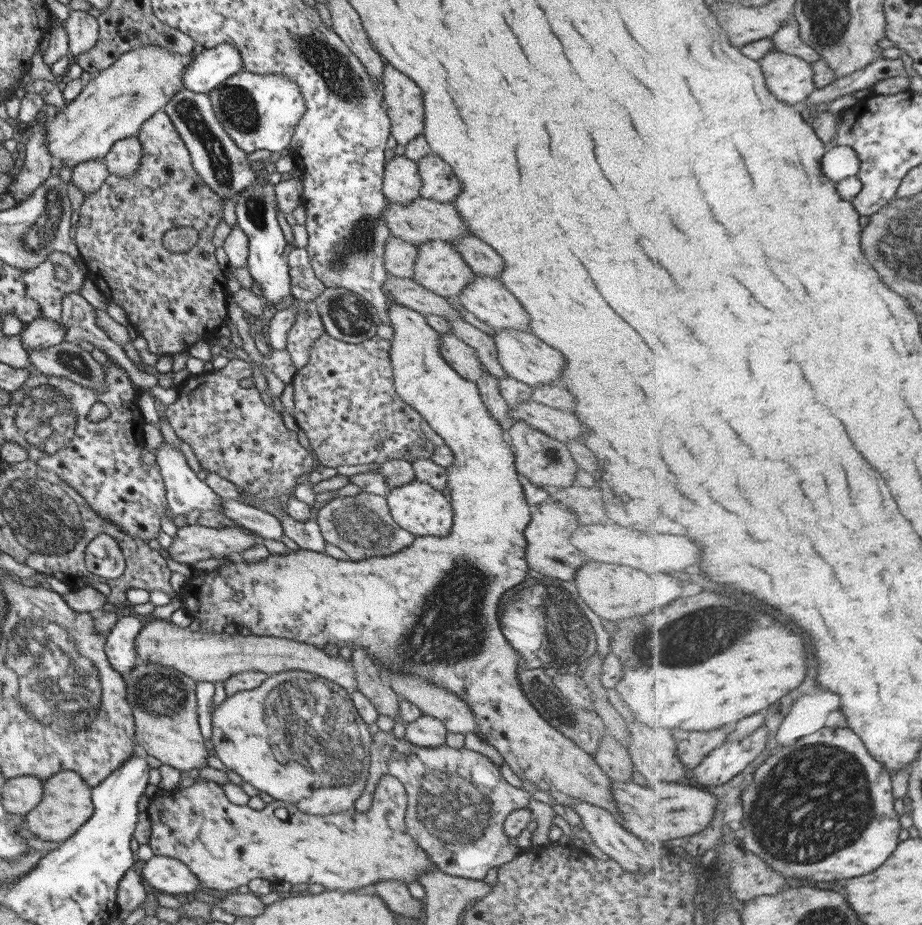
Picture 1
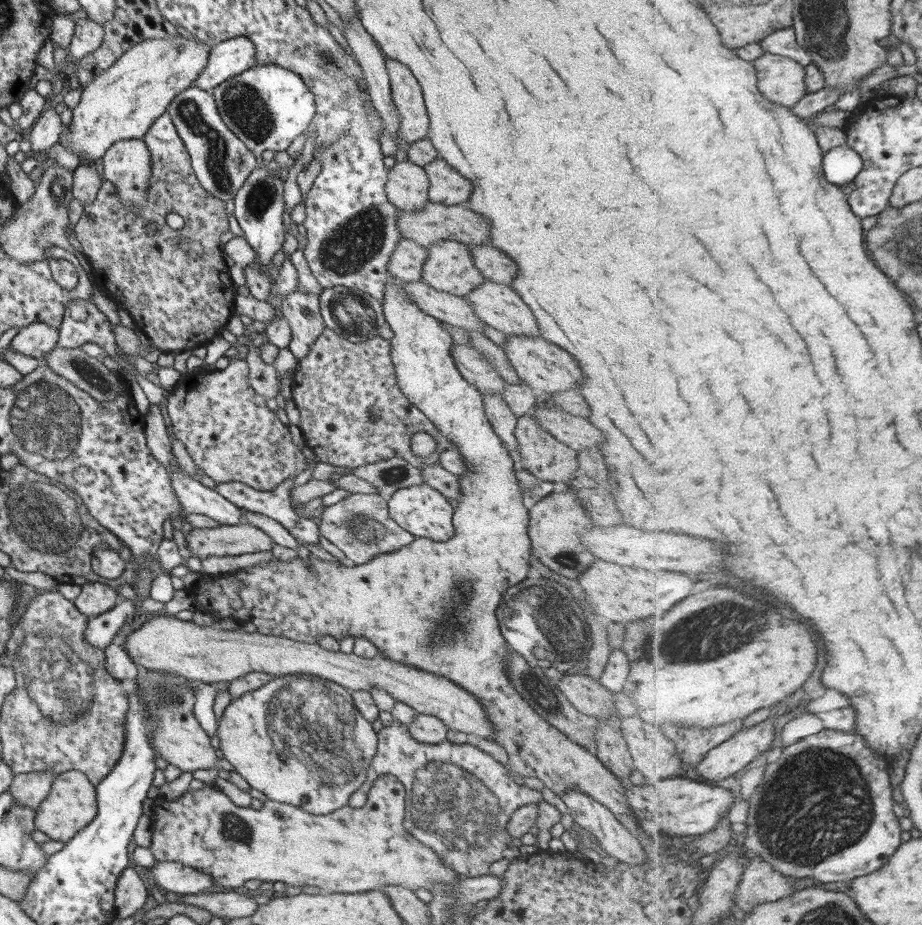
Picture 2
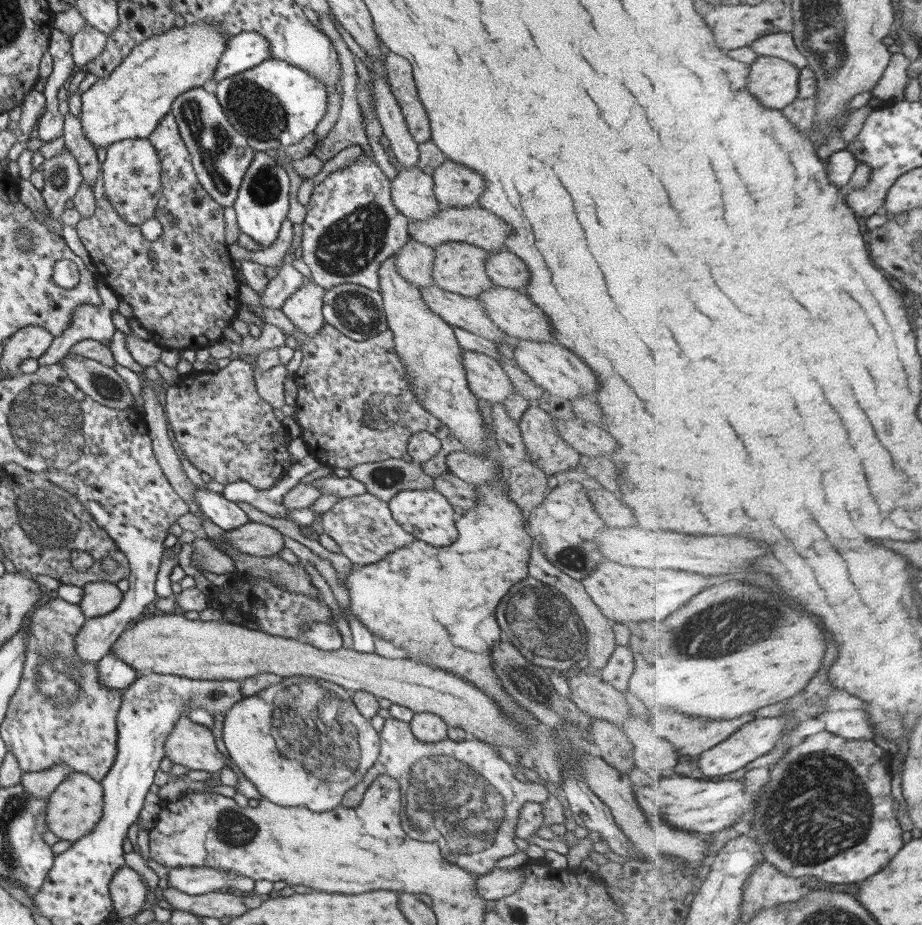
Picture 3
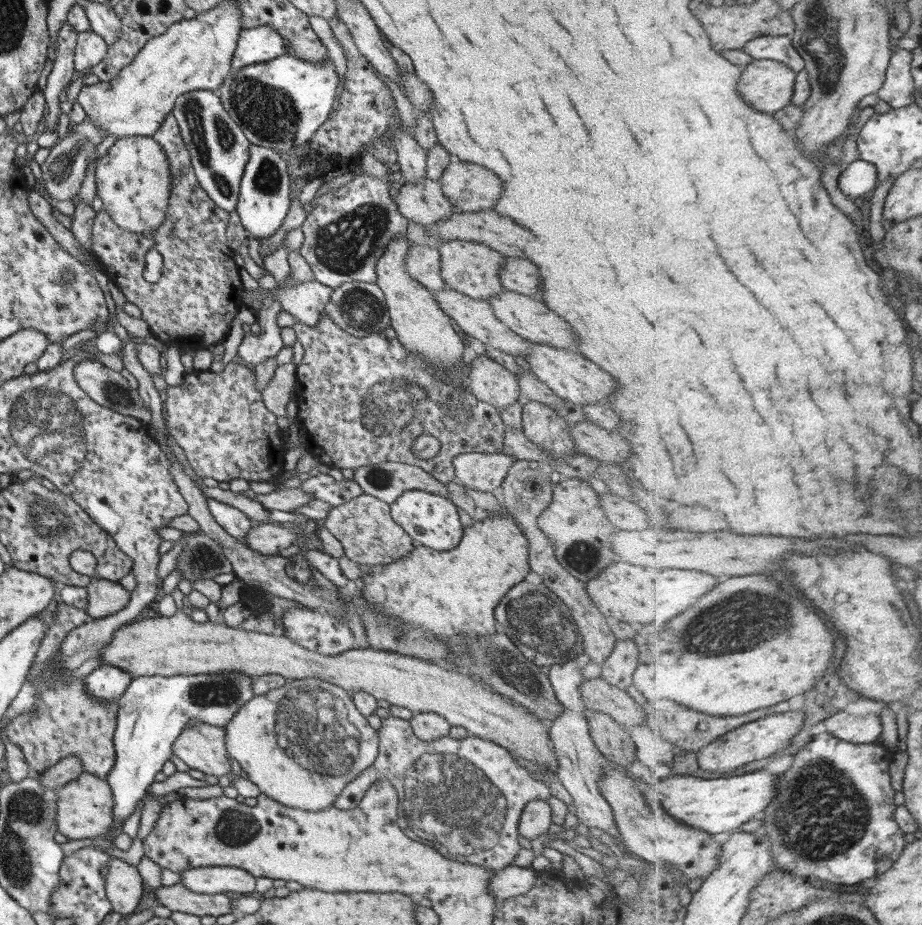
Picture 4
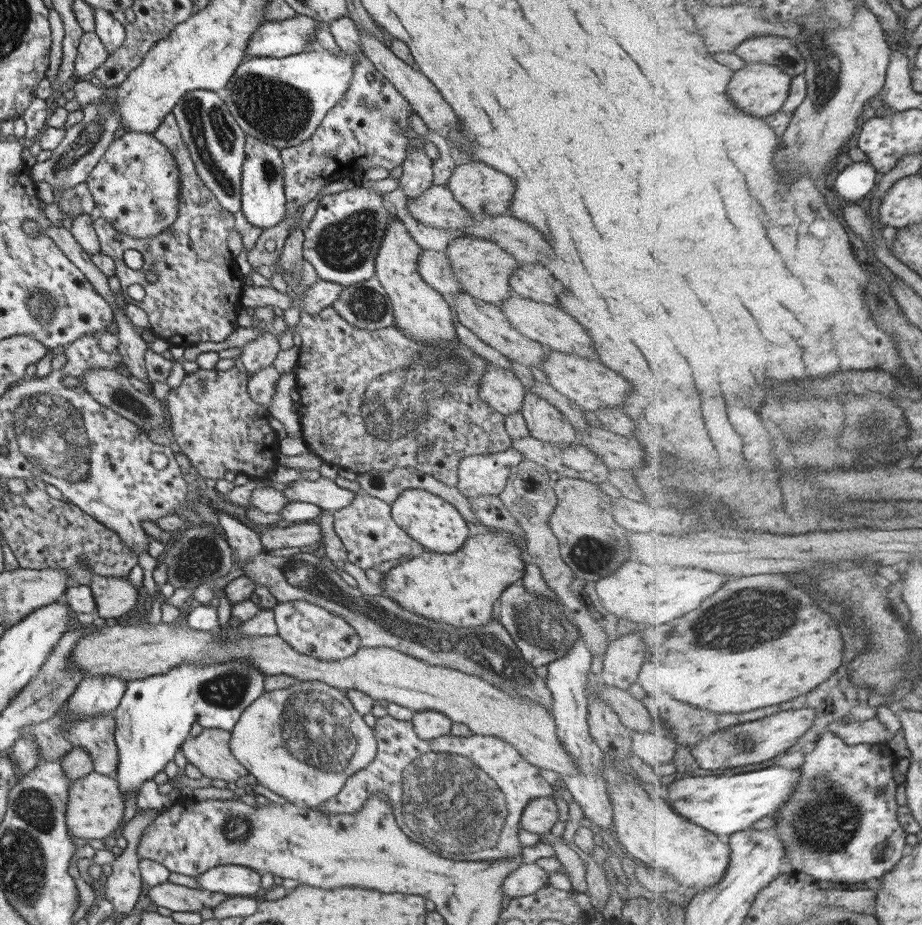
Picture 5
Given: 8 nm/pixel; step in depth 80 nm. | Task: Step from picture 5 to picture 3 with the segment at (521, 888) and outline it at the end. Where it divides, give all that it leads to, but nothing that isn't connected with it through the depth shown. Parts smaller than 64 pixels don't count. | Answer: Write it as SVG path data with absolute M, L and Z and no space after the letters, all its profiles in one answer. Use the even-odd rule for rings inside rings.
M491 870L488 874L475 878L476 893L485 900L498 900L514 894L524 884L521 872L511 870Z

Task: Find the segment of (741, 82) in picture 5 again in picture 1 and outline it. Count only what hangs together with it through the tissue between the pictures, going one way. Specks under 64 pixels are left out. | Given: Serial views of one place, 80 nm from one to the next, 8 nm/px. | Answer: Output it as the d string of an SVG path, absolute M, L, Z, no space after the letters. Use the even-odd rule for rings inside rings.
M772 50L760 64L767 88L783 102L798 106L817 89L814 65L803 57Z

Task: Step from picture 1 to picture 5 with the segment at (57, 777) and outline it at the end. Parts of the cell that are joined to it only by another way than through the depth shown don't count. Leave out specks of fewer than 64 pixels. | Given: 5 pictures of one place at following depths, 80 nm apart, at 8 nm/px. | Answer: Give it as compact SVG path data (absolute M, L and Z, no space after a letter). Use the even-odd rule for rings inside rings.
M91 771L85 776L71 781L65 807L65 828L75 838L103 839L119 830L123 817L124 802L118 784L113 776Z

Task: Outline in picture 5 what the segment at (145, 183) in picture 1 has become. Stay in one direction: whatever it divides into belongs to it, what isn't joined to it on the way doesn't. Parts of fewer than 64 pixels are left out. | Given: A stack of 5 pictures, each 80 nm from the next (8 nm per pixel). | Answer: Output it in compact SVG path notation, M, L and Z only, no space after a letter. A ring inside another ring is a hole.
M169 113L163 118L163 121L152 132L152 135L164 144L172 154L177 163L179 171L180 189L178 198L178 213L176 219L163 232L151 238L131 238L116 231L102 216L92 222L95 234L100 242L101 254L106 254L113 260L115 265L115 274L119 280L120 291L124 302L135 304L141 310L145 311L147 316L149 330L155 338L163 339L168 345L179 345L181 347L191 347L199 342L223 342L236 328L236 313L240 304L240 294L243 287L243 275L239 269L235 258L231 256L225 240L229 236L229 231L234 228L234 213L225 210L212 192L203 184L203 181L195 172L190 152L182 141L178 124L174 117ZM123 250L137 250L142 254L142 267L132 270L123 263L121 255ZM155 268L155 282L151 283L145 280L145 271ZM129 284L139 284L144 290L144 296L141 301L131 299L126 288Z

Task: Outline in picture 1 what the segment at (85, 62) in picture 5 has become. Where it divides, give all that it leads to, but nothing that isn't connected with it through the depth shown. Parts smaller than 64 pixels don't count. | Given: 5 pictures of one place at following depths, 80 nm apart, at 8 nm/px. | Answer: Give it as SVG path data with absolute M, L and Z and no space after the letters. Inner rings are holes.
M70 11L62 22L68 40L70 58L89 50L98 39L98 24L95 13L89 11Z

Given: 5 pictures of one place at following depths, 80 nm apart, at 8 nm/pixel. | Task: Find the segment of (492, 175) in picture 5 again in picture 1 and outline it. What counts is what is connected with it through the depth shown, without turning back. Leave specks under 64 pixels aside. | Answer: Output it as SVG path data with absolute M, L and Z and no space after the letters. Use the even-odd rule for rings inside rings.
M428 154L416 161L420 176L421 198L451 203L462 190L462 184L452 168L437 155Z

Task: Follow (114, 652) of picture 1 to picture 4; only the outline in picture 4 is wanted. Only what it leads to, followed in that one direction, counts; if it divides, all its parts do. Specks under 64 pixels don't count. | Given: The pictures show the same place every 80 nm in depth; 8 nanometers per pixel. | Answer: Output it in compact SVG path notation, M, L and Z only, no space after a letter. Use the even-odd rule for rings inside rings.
M101 664L81 680L84 692L90 694L94 700L108 702L108 700L118 700L131 679L132 677L122 670Z

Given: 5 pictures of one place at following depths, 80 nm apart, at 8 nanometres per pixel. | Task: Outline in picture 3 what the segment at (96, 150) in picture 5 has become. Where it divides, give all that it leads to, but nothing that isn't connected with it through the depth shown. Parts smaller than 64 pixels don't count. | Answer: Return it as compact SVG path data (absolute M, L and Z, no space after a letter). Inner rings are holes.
M67 149L56 156L45 159L40 166L43 179L43 189L40 195L47 205L48 212L33 212L32 215L38 223L52 232L48 224L58 220L65 202L78 191L81 174L75 158Z

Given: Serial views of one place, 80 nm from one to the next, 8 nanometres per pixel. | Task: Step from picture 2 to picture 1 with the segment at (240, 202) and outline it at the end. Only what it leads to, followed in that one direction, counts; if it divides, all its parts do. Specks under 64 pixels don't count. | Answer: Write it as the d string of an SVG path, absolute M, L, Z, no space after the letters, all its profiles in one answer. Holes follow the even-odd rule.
M257 180L254 185L246 186L238 192L238 199L234 205L237 225L248 240L248 253L245 268L251 278L262 288L262 299L273 305L281 302L282 298L290 294L290 276L286 261L281 258L285 248L283 229L279 226L276 216L277 201L273 193L273 185L266 180Z

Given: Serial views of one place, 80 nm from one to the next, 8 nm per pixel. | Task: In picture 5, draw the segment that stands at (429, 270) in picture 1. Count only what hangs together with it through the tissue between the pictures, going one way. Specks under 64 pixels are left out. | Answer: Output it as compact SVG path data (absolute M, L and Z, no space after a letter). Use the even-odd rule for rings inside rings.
M467 236L447 239L443 252L449 259L454 277L458 279L463 293L493 304L509 298L513 293L510 288L510 276L518 269L521 262L508 255L493 241Z

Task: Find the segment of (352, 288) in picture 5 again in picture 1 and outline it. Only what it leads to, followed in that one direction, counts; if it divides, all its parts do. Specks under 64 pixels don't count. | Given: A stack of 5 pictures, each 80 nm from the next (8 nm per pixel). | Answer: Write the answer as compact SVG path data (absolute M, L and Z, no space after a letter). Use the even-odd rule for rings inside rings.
M327 288L313 300L316 304L316 311L321 320L324 333L334 340L347 344L358 344L368 340L376 334L375 328L381 324L377 318L376 310L370 302L360 294L351 292L344 288Z

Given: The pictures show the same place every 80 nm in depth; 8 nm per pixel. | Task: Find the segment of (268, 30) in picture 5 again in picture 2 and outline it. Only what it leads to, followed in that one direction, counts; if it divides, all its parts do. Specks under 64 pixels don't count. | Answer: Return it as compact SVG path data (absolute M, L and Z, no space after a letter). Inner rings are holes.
M244 36L214 44L207 64L192 86L211 92L214 86L226 78L249 69L254 64L255 55L254 44Z

